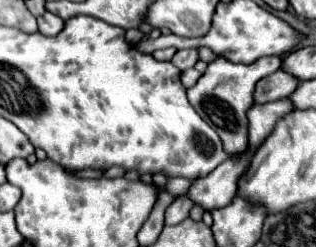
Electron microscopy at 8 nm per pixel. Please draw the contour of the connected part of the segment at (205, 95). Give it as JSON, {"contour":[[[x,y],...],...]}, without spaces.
{"contour":[[[217,56],[213,62],[207,64],[207,70],[201,74],[197,84],[187,88],[189,104],[221,136],[223,148],[227,148],[227,152],[235,154],[235,152],[247,150],[247,118],[245,118],[245,112],[253,104],[251,92],[253,92],[257,80],[279,70],[279,64],[281,64],[281,58],[277,58],[277,56],[259,58],[251,64],[233,64],[233,62],[225,60],[223,56]]]}

